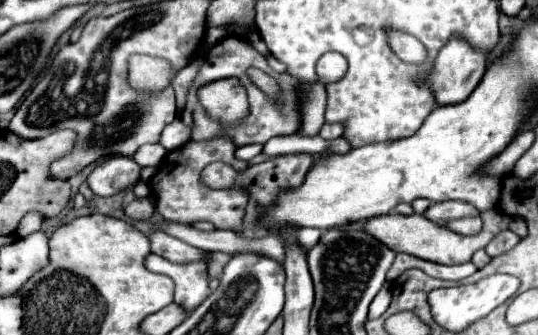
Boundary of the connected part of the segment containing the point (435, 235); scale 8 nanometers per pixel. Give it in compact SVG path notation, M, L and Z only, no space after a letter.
M492 209L481 212L480 216L483 220L482 231L478 235L458 235L446 227L436 225L434 221L426 219L424 215L398 215L398 213L390 213L390 215L380 215L380 217L372 217L366 221L366 233L370 233L372 237L376 237L378 241L382 241L384 245L390 245L392 251L396 253L408 253L426 261L434 261L434 263L444 263L444 265L456 265L456 263L466 263L470 261L470 257L478 251L484 249L492 237L496 237L500 231L508 229L510 217L502 215L498 209Z

